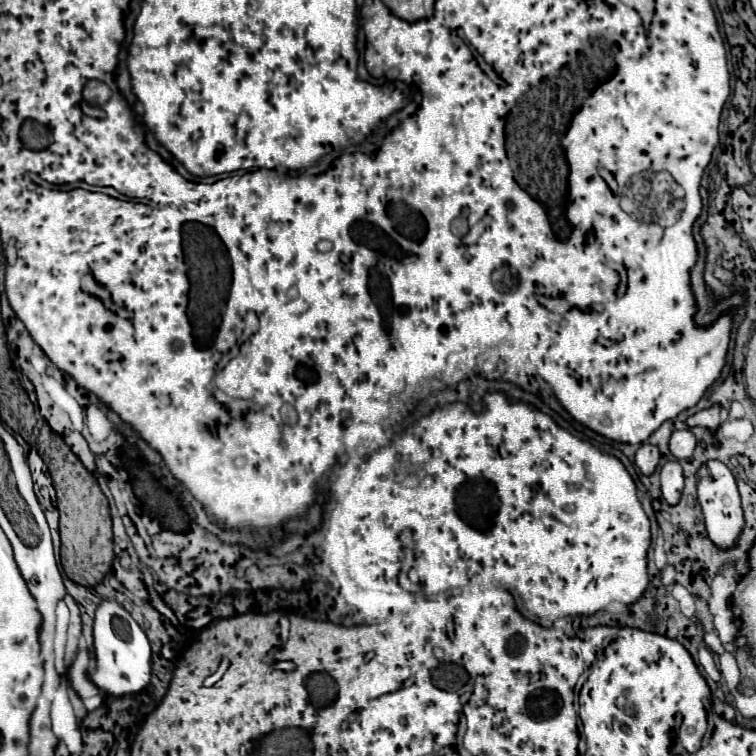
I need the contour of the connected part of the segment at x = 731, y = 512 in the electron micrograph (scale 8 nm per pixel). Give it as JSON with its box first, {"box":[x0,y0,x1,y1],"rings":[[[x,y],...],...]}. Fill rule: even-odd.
{"box":[698,461,744,549],"rings":[[[708,461],[706,465],[700,467],[700,471],[698,471],[698,501],[700,501],[702,513],[704,513],[706,531],[708,531],[710,541],[718,549],[732,549],[732,545],[736,545],[740,533],[744,531],[744,509],[742,509],[742,501],[738,495],[736,479],[724,463]]]}

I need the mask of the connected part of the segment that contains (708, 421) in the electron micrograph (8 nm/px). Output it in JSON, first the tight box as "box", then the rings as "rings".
{"box":[686,405,720,431],"rings":[[[714,405],[714,407],[710,407],[710,409],[698,411],[698,413],[694,413],[692,417],[688,417],[686,423],[688,423],[690,427],[702,425],[702,427],[708,427],[708,429],[714,431],[714,429],[720,425],[720,407]]]}

